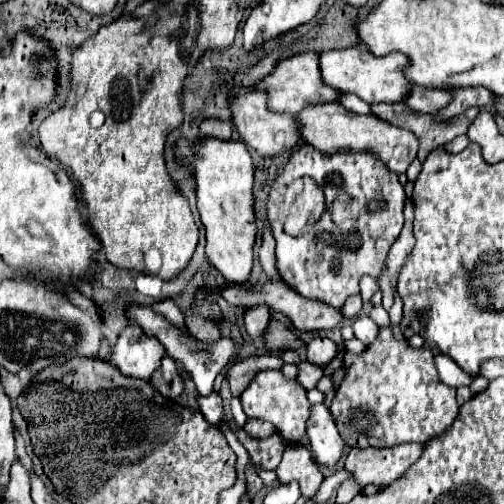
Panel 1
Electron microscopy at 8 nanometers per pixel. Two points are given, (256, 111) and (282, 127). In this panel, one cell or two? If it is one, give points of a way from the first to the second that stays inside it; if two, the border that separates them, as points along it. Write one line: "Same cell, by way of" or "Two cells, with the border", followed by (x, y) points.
Same cell, by way of (269, 119)

